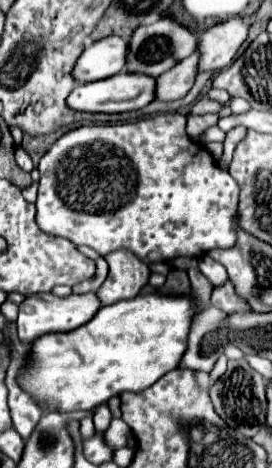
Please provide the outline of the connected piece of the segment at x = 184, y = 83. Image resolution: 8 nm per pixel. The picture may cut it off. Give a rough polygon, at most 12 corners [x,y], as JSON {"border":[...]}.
{"border":[[198,52],[156,78],[156,100],[184,98],[198,74]]}

